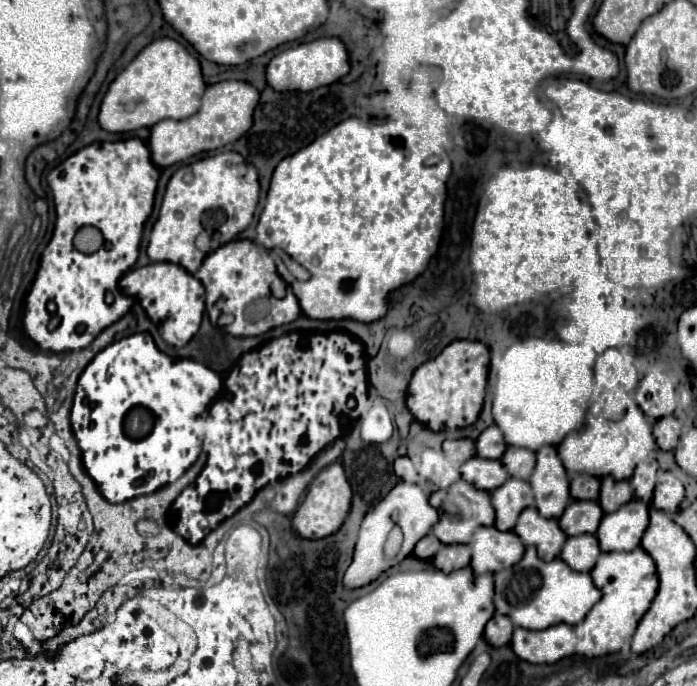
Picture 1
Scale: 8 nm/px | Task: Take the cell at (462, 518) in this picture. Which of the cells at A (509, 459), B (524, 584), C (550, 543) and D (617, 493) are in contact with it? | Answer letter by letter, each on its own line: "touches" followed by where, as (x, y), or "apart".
A: apart
B: apart
C: apart
D: apart

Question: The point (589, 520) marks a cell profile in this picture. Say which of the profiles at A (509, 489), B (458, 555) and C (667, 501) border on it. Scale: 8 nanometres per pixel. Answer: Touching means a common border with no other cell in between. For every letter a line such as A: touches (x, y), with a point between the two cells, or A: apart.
A: apart
B: apart
C: apart

